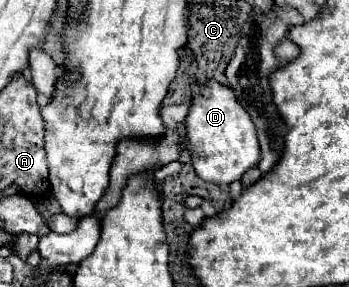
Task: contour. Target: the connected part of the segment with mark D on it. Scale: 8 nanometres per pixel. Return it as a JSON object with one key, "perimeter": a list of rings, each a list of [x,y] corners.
{"perimeter":[[[203,79],[195,85],[193,103],[185,117],[187,139],[191,143],[191,163],[195,173],[209,183],[229,185],[239,181],[259,163],[257,131],[247,111],[237,103],[233,91],[215,79]]]}

